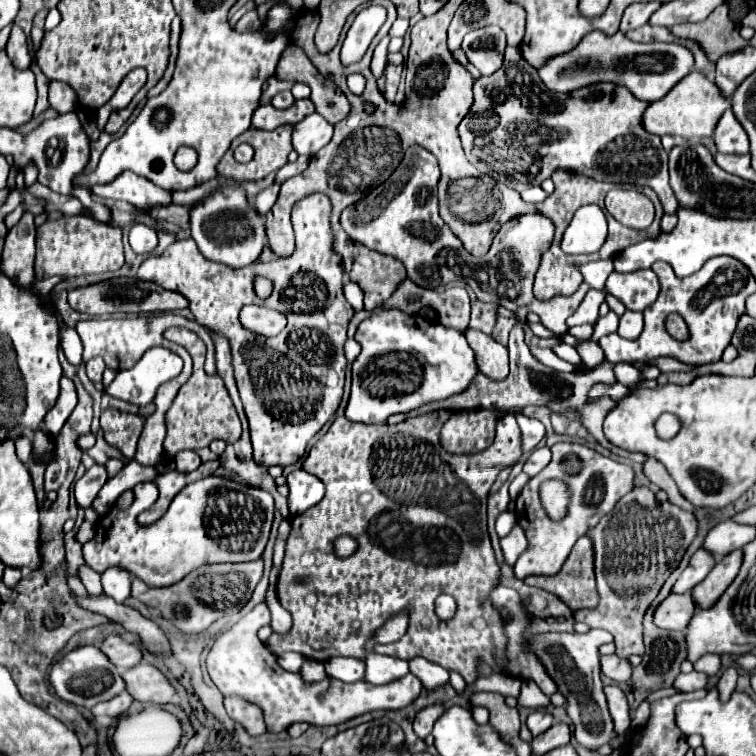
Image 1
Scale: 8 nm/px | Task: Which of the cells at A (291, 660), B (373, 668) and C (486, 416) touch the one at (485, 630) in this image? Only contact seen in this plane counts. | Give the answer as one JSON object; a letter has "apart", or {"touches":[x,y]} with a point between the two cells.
{"A":{"touches":[293,652]},"B":{"touches":[390,656]},"C":{"touches":[488,446]}}

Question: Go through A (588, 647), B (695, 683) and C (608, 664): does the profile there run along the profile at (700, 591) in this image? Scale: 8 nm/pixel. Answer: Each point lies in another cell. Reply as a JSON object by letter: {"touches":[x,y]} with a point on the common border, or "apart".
{"A":"apart","B":"apart","C":"apart"}

